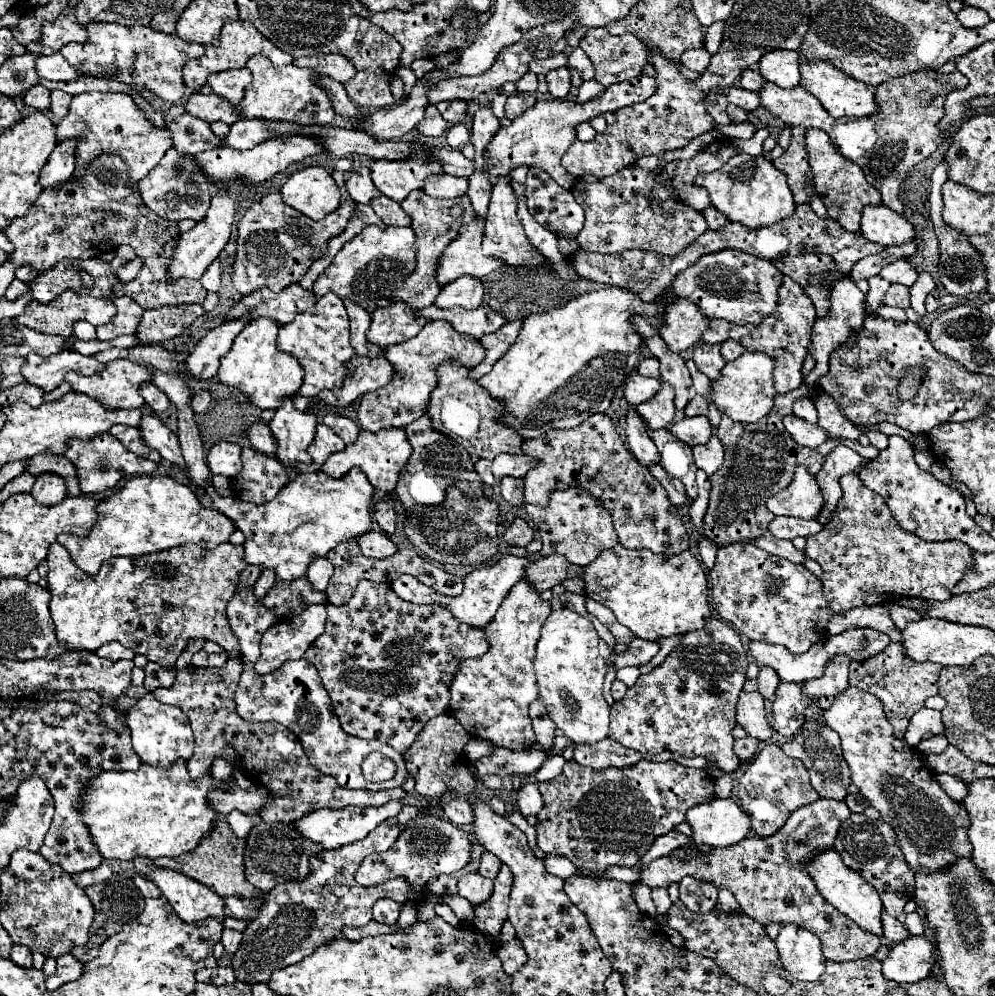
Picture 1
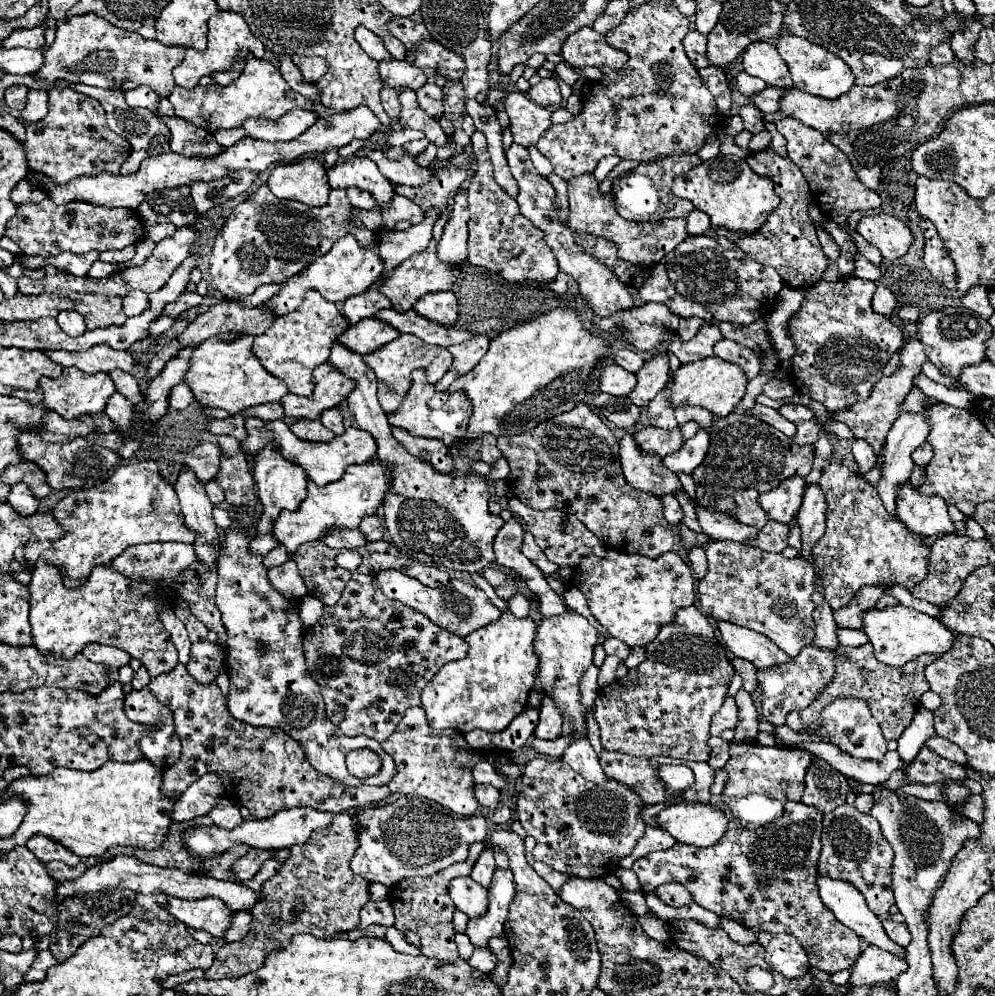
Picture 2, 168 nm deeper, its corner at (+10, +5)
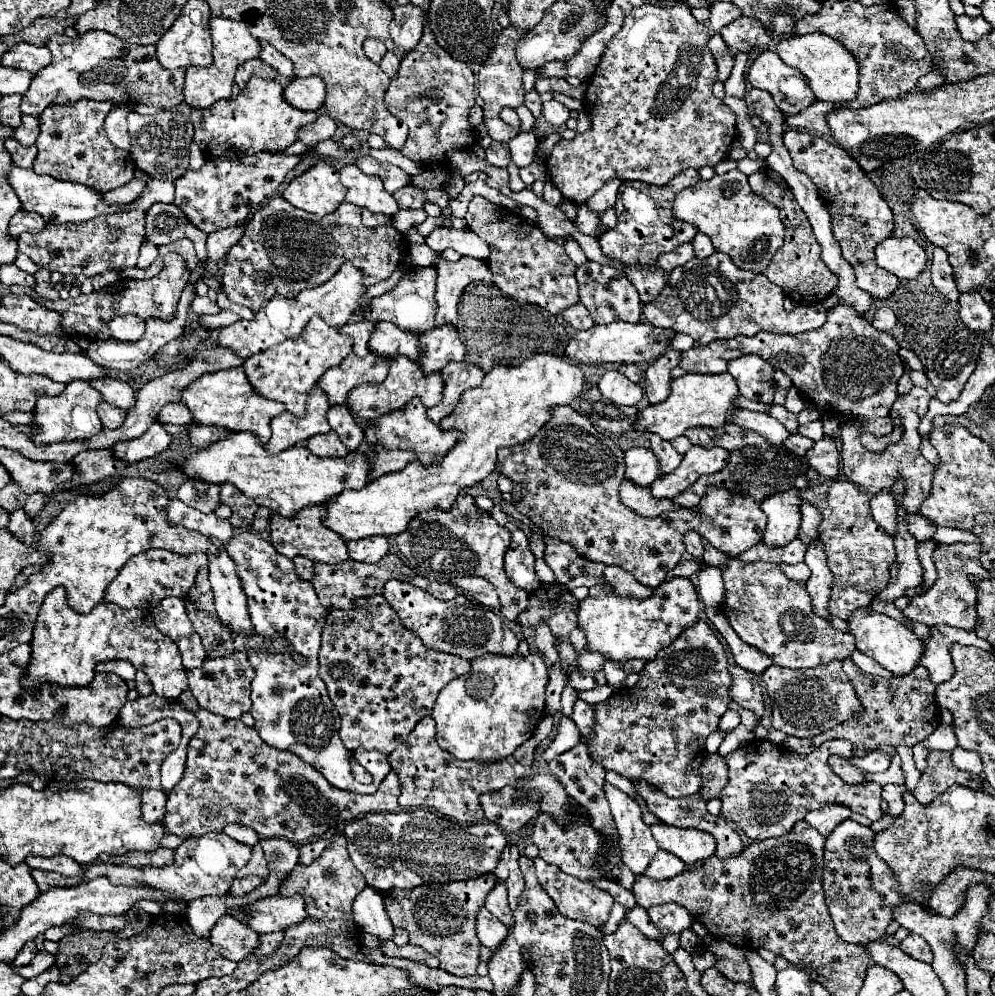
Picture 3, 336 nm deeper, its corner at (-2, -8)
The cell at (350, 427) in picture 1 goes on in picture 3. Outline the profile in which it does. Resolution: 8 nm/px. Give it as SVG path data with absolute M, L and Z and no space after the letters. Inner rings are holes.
M333 405L327 413L327 421L349 451L355 451L359 447L363 441L363 429L355 423L347 405Z

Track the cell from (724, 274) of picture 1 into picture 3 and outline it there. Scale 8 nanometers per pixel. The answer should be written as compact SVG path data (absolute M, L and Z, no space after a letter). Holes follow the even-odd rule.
M715 251L705 261L691 259L687 265L673 269L665 289L661 289L653 301L643 305L643 315L649 325L685 333L699 345L737 335L755 335L759 331L795 335L819 329L827 321L827 309L823 305L795 307L787 313L783 309L783 299L781 287L773 285L763 275L737 269L729 257Z

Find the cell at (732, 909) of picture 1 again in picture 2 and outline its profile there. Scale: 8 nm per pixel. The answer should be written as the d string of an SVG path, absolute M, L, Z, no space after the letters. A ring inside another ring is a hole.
M719 917L719 926L739 944L751 944L751 942L757 942L755 936L751 932L747 932L741 924L737 924L735 920L729 919L727 917Z

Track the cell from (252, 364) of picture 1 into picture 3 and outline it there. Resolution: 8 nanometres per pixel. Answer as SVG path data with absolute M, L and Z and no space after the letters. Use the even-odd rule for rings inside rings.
M241 367L207 373L205 377L199 377L197 381L193 381L193 385L189 385L189 389L185 389L185 393L181 393L181 403L191 411L193 421L205 425L217 425L233 433L237 431L255 433L263 445L271 437L271 427L269 427L271 419L285 411L285 407L277 405L277 401L269 401L253 393L253 387L249 385Z

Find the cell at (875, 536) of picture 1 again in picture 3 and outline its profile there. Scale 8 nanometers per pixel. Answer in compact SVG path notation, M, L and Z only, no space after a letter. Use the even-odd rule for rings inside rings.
M827 479L807 487L805 491L799 491L797 497L815 505L821 513L817 539L825 547L827 565L833 573L831 601L827 603L827 609L831 615L847 619L855 609L869 607L873 597L881 589L885 589L889 581L889 567L895 561L893 539L885 537L885 533L881 533L881 527L873 521L869 509L871 495L867 495L859 485Z

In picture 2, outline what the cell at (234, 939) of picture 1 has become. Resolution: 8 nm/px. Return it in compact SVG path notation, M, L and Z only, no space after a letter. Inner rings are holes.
M235 912L233 918L231 918L231 928L225 932L223 940L225 942L241 940L249 932L249 924L251 924L251 918L249 918L247 912Z

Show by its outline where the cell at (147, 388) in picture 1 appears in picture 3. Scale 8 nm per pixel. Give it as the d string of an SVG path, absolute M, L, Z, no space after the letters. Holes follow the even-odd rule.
M103 377L103 379L89 381L89 385L95 387L101 393L101 399L111 405L117 405L121 409L129 409L133 405L133 389L119 379Z

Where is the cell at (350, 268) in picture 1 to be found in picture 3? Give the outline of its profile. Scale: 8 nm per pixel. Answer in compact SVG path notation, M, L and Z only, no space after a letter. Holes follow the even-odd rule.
M345 263L327 283L323 283L319 287L305 289L293 299L273 297L255 315L255 321L237 321L235 325L223 327L219 337L217 337L217 345L225 345L227 349L233 349L233 353L237 353L237 357L247 359L247 357L251 357L255 353L261 353L261 351L265 351L265 349L269 349L277 343L283 343L285 339L299 337L313 315L319 315L327 325L333 325L333 327L339 329L363 305L365 287L361 285L361 279L363 277L361 277L359 269Z

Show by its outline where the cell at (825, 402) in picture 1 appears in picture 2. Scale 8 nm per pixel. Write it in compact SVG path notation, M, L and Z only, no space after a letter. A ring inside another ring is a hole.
M817 420L809 422L797 422L797 434L791 438L795 444L815 444L819 440L819 434L825 432L825 426Z

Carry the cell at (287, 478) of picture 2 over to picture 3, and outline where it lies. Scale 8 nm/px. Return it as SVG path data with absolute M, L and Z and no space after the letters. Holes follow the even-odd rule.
M309 505L305 509L301 509L297 513L297 517L293 519L287 519L287 517L281 517L279 513L273 513L271 519L269 519L269 535L271 535L271 545L287 555L287 557L297 557L297 555L303 555L303 557L309 557L311 561L319 561L319 563L331 563L331 565L337 565L341 561L347 561L349 559L349 553L345 549L345 541L341 539L341 535L337 535L335 531L327 529L323 525L323 517L325 517L325 509L319 507L319 505Z

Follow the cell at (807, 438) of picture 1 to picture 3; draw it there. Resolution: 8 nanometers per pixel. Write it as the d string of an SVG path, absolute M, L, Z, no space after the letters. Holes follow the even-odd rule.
M739 409L731 415L733 423L741 425L741 427L751 427L753 431L761 433L763 437L767 437L773 443L783 443L783 439L787 437L787 429L777 423L773 417L769 417L767 413L757 413L757 411L747 411L747 409Z

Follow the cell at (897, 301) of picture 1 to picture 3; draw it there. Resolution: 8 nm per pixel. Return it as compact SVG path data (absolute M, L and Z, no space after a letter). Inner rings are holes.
M879 307L875 311L875 315L873 315L871 325L875 329L879 329L879 331L889 331L889 329L895 327L895 321L897 321L897 317L895 317L895 313L893 313L891 307Z

